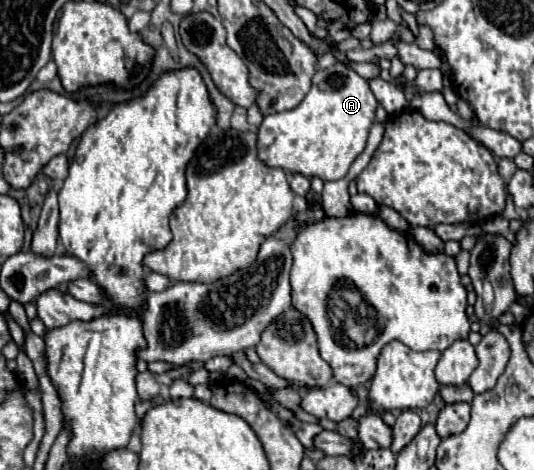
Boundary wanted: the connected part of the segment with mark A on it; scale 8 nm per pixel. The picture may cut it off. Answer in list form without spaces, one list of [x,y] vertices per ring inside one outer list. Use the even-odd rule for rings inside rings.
[[[336,62],[326,70],[318,70],[312,78],[310,92],[294,110],[270,114],[260,124],[260,130],[258,130],[260,160],[264,160],[268,166],[284,168],[288,172],[300,172],[308,178],[318,176],[324,182],[340,180],[346,176],[356,156],[362,154],[368,140],[370,126],[374,124],[374,118],[376,118],[376,108],[378,108],[378,100],[374,98],[368,82],[362,76],[358,76],[352,68]]]

